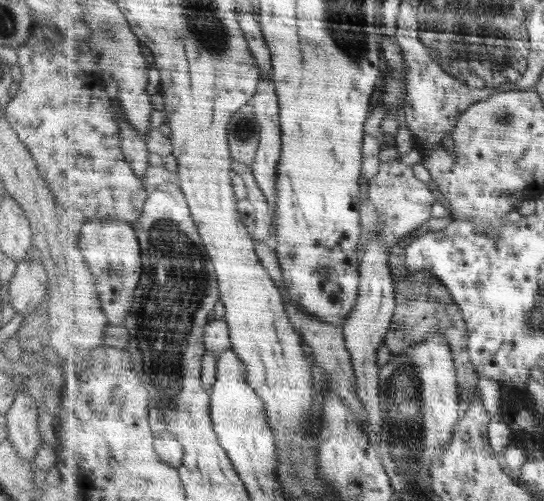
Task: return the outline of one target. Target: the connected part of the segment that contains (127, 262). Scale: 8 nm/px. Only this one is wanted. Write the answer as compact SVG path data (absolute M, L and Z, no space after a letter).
M91 220L82 230L81 249L91 265L99 297L110 323L123 323L135 303L135 293L143 279L143 249L133 224L122 220Z

